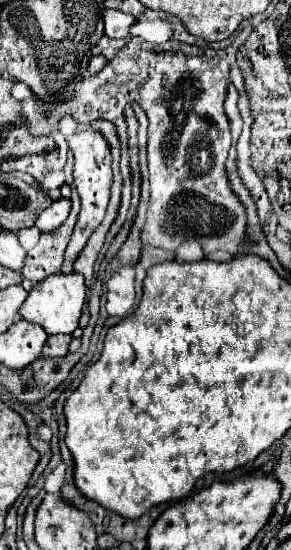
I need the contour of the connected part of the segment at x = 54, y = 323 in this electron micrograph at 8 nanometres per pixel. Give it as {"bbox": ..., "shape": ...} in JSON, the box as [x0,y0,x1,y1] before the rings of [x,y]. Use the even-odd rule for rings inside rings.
{"bbox":[20,274,86,334],"shape":[[[54,274],[38,282],[28,292],[28,298],[20,306],[20,316],[26,322],[40,324],[46,330],[46,334],[72,334],[78,328],[84,302],[86,302],[86,284],[82,274]]]}

